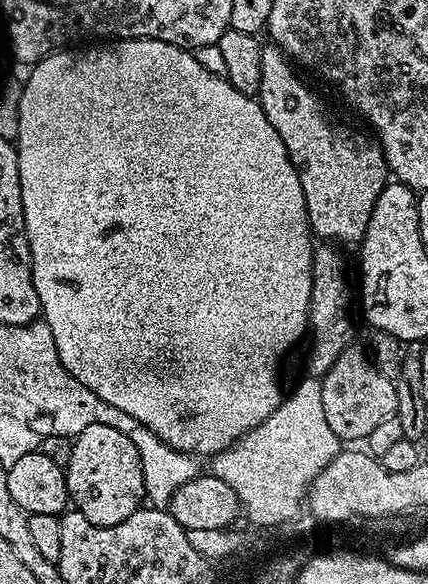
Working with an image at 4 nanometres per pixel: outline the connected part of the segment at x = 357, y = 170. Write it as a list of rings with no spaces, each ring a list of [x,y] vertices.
[[[263,47],[262,77],[256,99],[262,105],[268,122],[272,122],[276,134],[280,134],[280,142],[284,142],[284,150],[288,150],[288,158],[300,178],[300,186],[304,186],[304,202],[308,210],[311,233],[322,242],[333,242],[338,246],[357,245],[368,230],[372,206],[376,206],[380,190],[384,190],[384,186],[388,183],[388,169],[382,147],[378,145],[377,139],[365,140],[360,133],[333,124],[326,117],[321,102],[310,93],[309,86],[297,74],[299,75],[295,65],[281,48]]]

